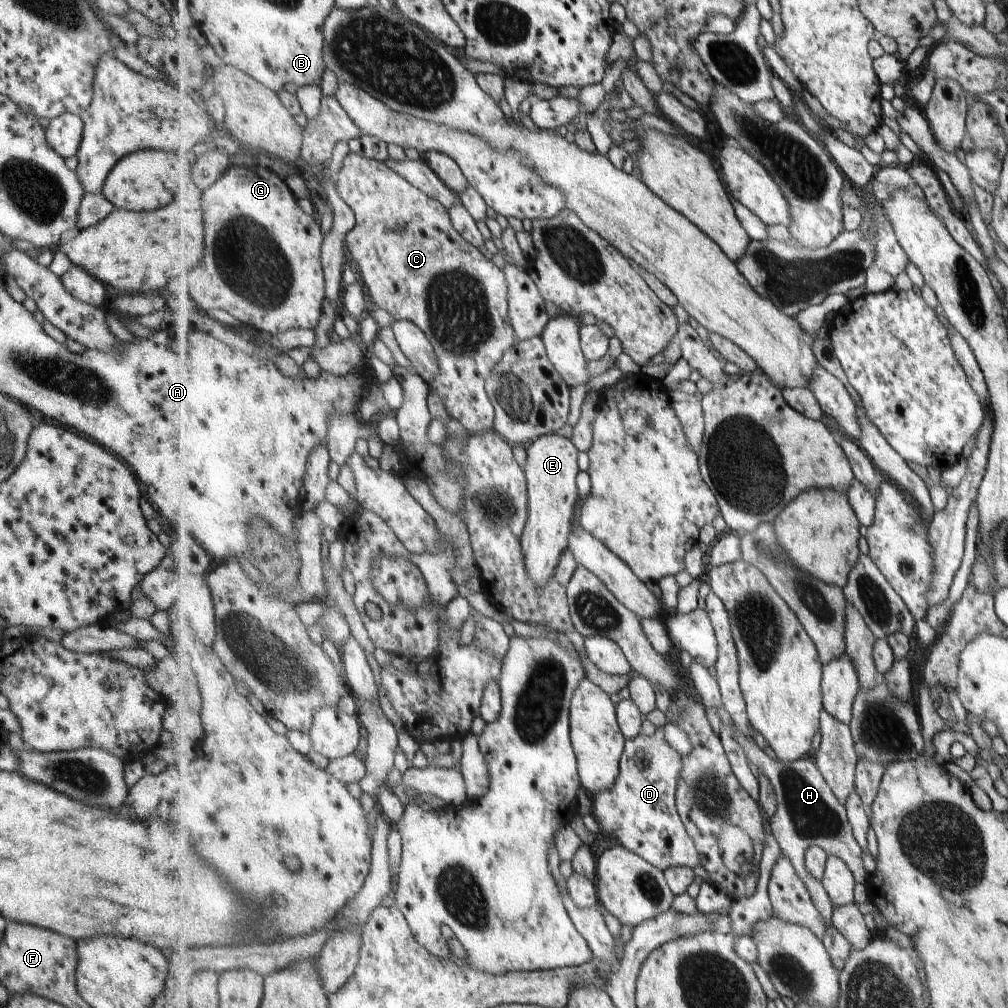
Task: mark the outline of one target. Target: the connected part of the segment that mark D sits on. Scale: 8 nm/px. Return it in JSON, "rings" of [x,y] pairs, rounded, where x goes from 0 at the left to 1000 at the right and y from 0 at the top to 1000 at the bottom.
{"rings":[[[655,720],[648,730],[623,733],[615,754],[615,767],[608,780],[584,788],[586,807],[595,823],[608,827],[622,843],[635,847],[657,864],[667,860],[697,859],[695,846],[671,801],[677,752],[660,732],[659,721]]]}

